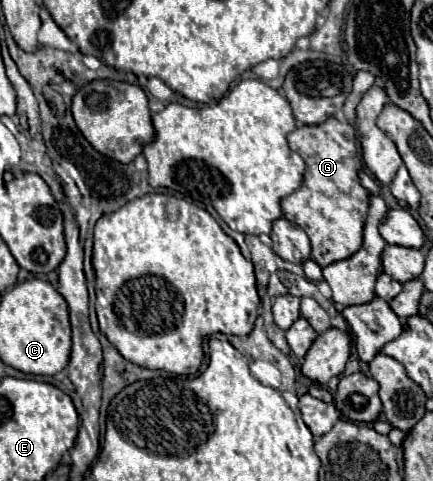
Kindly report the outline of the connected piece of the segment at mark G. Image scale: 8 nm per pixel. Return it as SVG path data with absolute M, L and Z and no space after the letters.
M336 118L318 126L300 126L288 134L288 144L306 162L302 186L282 200L284 218L298 224L312 242L312 260L322 268L350 258L362 246L362 230L368 214L370 194L360 184L356 168L360 166L356 152L354 128Z

